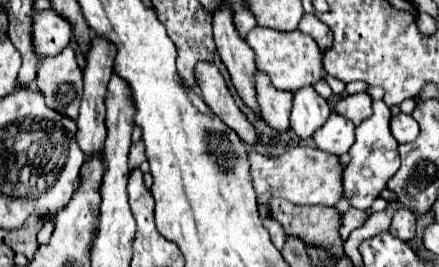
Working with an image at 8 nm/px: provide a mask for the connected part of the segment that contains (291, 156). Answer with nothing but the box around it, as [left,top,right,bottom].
[249,145,343,205]

